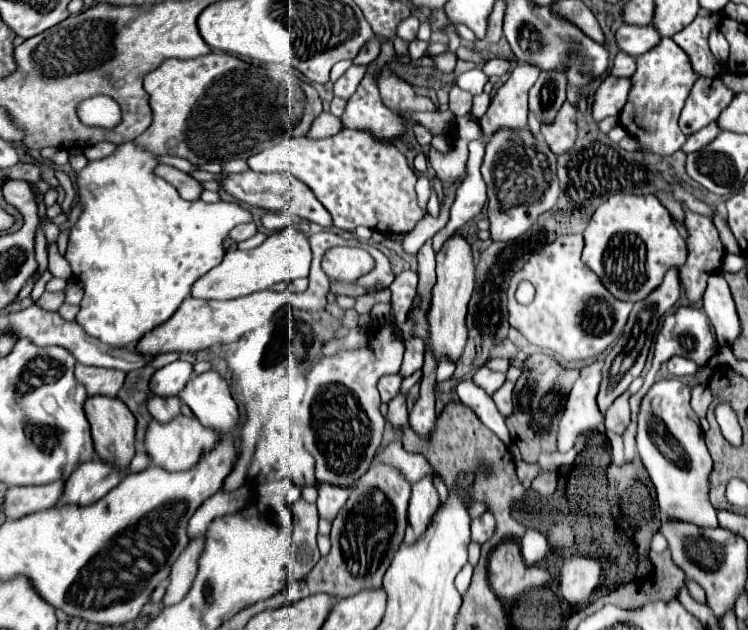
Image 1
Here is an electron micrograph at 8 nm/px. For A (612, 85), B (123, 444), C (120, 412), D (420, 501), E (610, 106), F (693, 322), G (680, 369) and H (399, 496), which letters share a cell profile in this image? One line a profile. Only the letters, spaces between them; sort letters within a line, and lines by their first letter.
A E
B C
D
F
G
H

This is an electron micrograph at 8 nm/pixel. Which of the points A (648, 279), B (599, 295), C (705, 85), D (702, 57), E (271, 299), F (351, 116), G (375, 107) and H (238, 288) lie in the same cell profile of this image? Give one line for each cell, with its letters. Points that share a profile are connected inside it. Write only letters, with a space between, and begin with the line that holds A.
A
B
C
D
E
F G
H

